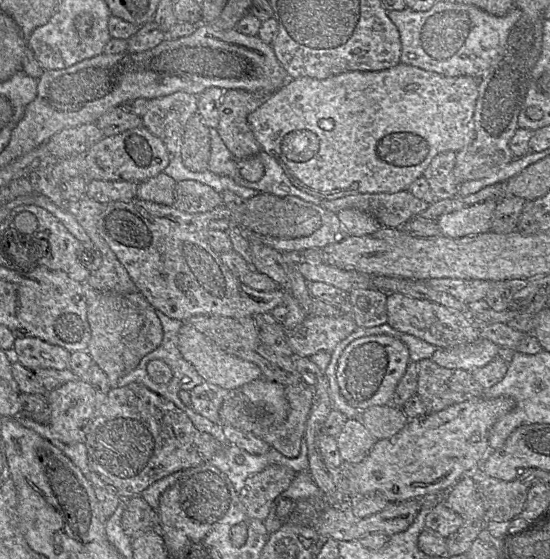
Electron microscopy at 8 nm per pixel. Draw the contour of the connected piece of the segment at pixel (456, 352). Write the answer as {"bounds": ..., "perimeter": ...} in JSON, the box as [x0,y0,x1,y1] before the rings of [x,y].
{"bounds":[431,338,498,371],"perimeter":[[[480,338],[472,344],[455,348],[438,348],[431,360],[447,369],[473,371],[490,363],[498,355],[498,350],[497,344]]]}

